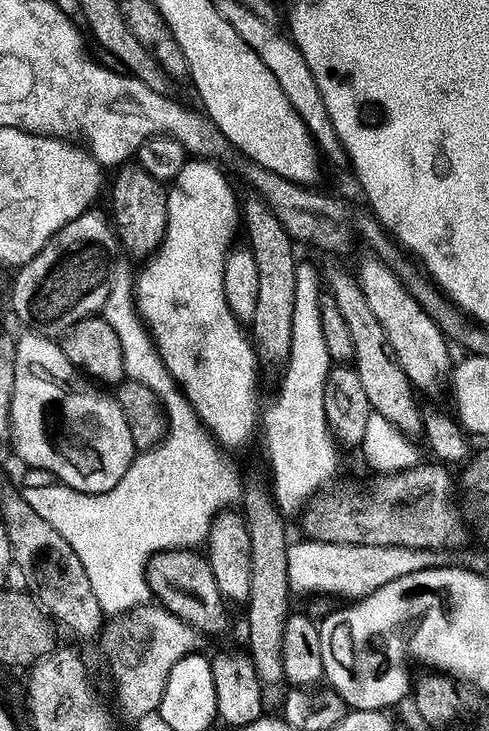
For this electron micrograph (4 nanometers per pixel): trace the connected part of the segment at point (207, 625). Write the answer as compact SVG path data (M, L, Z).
M171 548L168 552L155 552L148 560L148 589L153 597L156 596L161 605L173 612L180 620L185 620L187 624L195 628L197 633L204 634L209 632L210 635L216 636L219 632L224 632L228 628L226 620L226 601L224 596L218 590L218 582L214 582L214 574L208 565L207 555L199 551L189 550L187 548Z

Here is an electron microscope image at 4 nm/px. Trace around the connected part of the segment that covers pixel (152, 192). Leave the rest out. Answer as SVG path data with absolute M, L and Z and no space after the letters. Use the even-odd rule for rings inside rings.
M132 162L125 168L120 168L116 172L116 177L111 177L110 188L112 184L112 212L110 219L118 229L118 239L122 245L123 251L133 252L136 256L148 258L153 255L163 245L164 233L168 231L168 194L165 185L153 178L145 168L140 167L139 163Z

